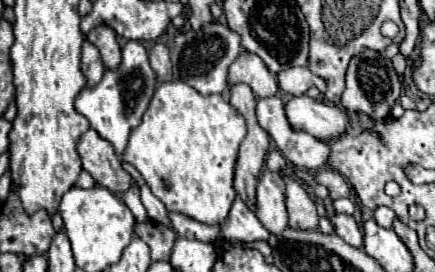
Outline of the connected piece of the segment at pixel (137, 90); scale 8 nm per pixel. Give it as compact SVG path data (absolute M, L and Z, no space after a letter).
M126 42L122 48L122 64L116 70L106 70L100 84L84 88L76 98L76 110L88 118L90 126L114 146L120 158L126 150L130 130L140 124L140 118L156 90L156 74L148 64L148 52L140 42Z

